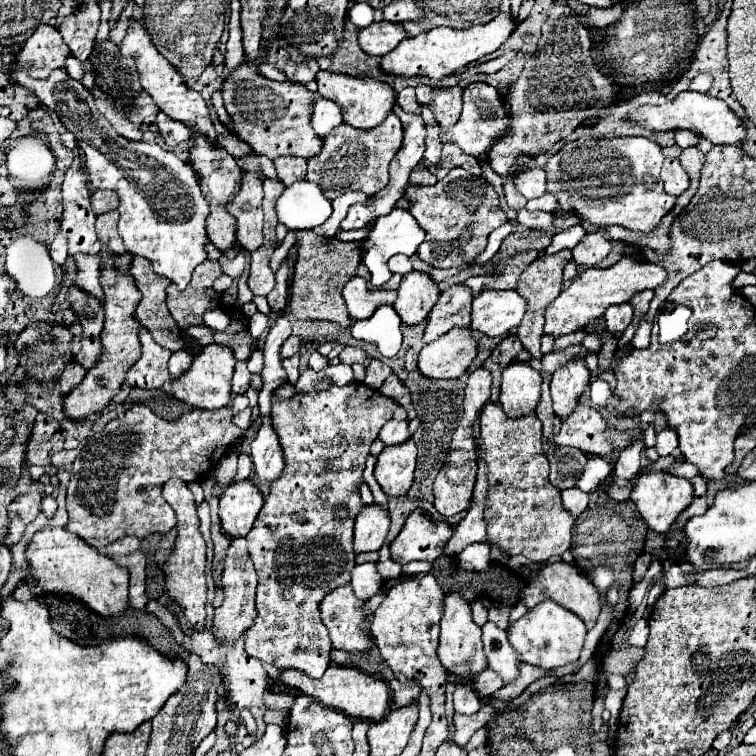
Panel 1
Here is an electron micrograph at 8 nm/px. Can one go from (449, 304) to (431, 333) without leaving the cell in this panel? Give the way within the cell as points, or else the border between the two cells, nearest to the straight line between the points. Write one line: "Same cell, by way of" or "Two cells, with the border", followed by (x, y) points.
Same cell, by way of (434, 316)

